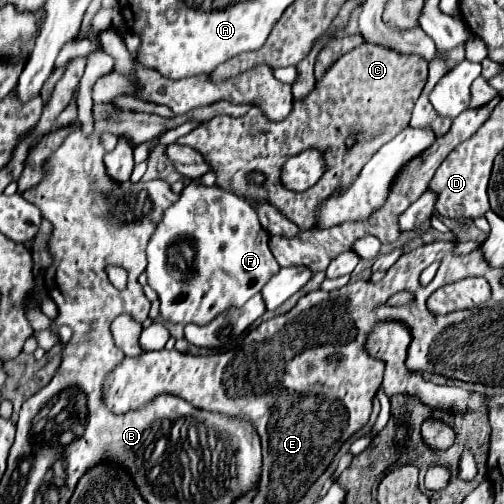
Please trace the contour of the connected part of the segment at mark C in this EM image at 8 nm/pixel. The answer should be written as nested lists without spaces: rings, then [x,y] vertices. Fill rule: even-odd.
[[[363,43],[333,63],[323,81],[317,83],[315,91],[303,101],[295,101],[293,111],[285,121],[269,121],[257,107],[251,107],[243,117],[217,115],[211,121],[197,125],[191,133],[179,137],[177,143],[167,145],[165,155],[173,167],[189,179],[205,175],[213,167],[217,173],[217,187],[243,197],[251,205],[259,205],[257,215],[269,235],[297,237],[301,229],[315,227],[317,205],[339,185],[351,183],[361,171],[363,163],[371,159],[371,153],[375,153],[381,145],[391,141],[399,131],[403,131],[403,127],[409,125],[411,111],[425,83],[427,61],[423,57],[405,55],[383,45]],[[353,135],[357,141],[351,149],[347,149],[345,141]],[[307,149],[317,149],[323,155],[323,177],[307,191],[289,191],[279,179],[283,163],[291,155],[299,155],[299,151]],[[249,171],[263,171],[267,175],[265,185],[251,185],[245,179]],[[261,203],[269,205],[261,207]]]

